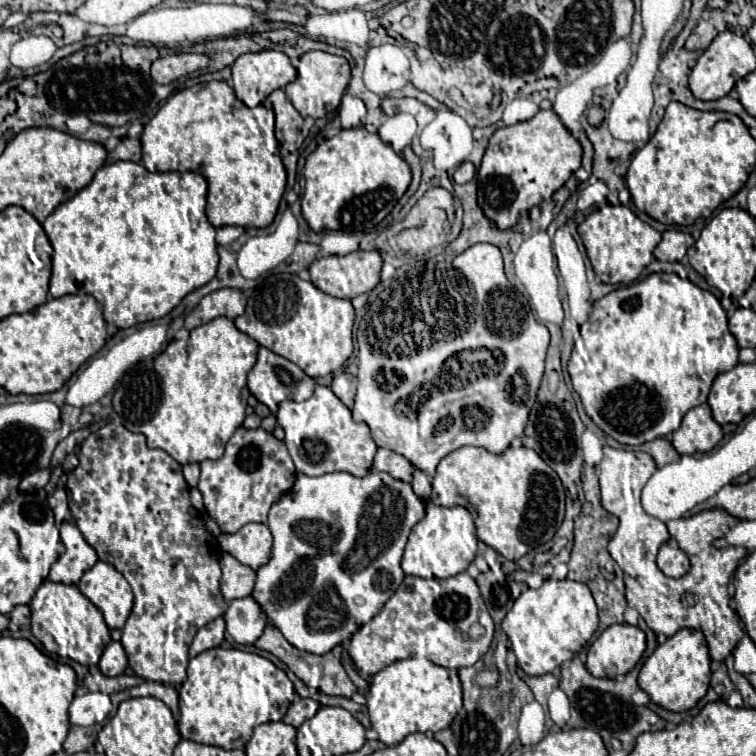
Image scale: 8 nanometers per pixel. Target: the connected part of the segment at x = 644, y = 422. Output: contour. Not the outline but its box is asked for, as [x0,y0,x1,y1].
[567,273,739,445]

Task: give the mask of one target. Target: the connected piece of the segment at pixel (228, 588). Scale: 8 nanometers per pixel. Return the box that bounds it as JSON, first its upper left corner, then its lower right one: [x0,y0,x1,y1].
[221,553,255,601]

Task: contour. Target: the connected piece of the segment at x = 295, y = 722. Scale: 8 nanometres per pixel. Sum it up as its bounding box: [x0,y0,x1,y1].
[283,697,319,727]

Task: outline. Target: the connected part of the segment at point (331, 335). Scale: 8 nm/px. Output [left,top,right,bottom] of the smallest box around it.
[235,273,355,379]

